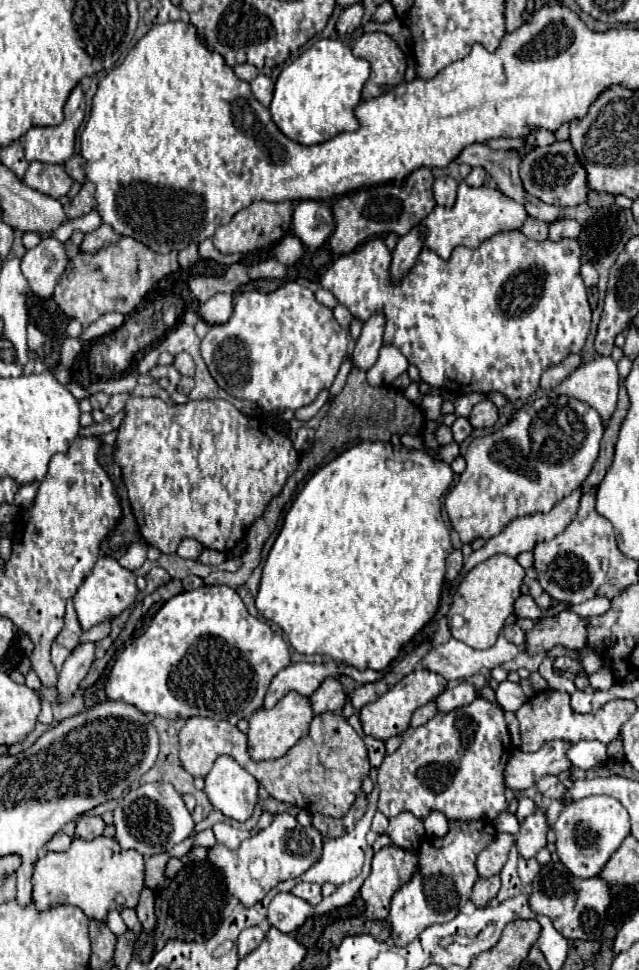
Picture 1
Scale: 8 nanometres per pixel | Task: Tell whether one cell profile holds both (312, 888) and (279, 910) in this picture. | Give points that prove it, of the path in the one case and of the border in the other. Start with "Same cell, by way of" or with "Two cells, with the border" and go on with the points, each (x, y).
Two cells, with the border (291, 892), (292, 895), (296, 895), (296, 897), (304, 899), (304, 901), (307, 901), (314, 908)

